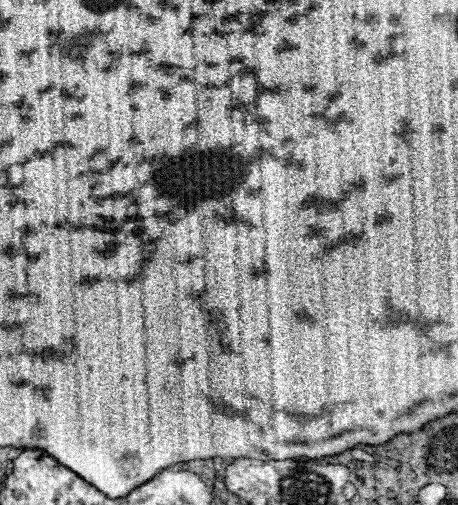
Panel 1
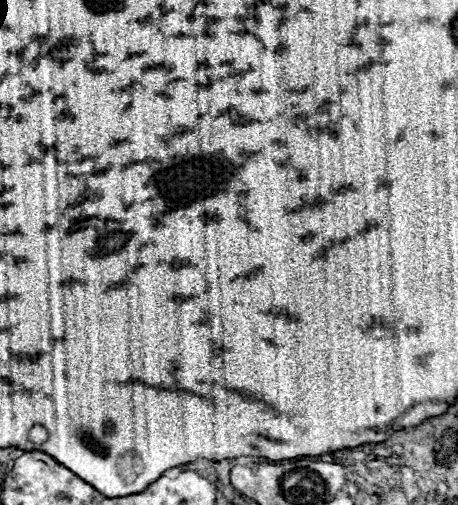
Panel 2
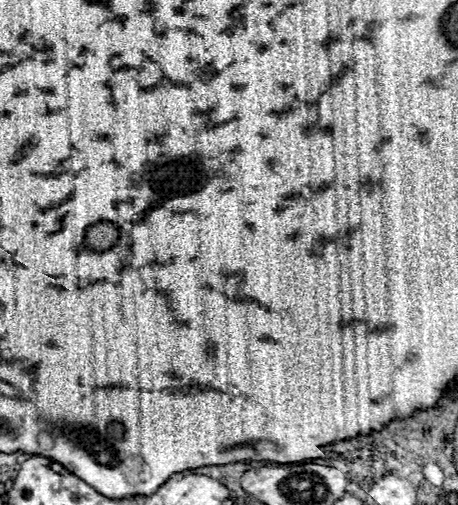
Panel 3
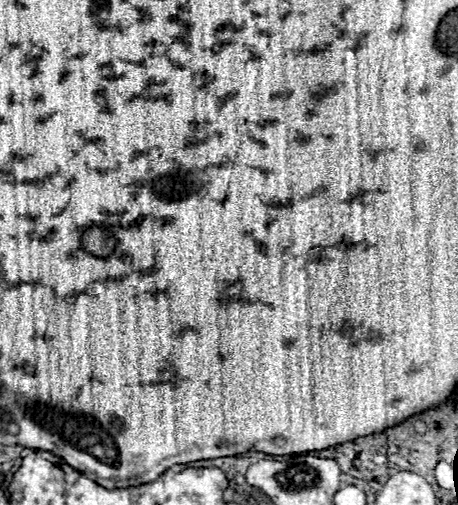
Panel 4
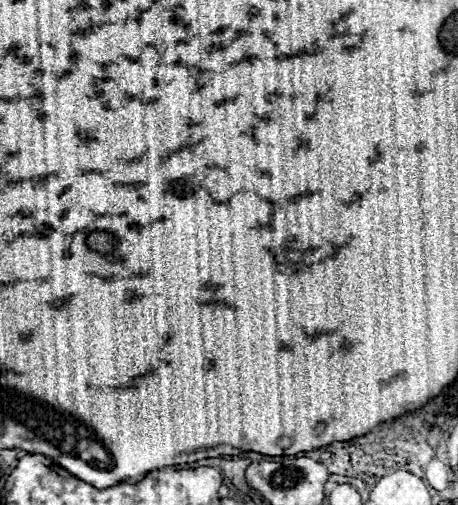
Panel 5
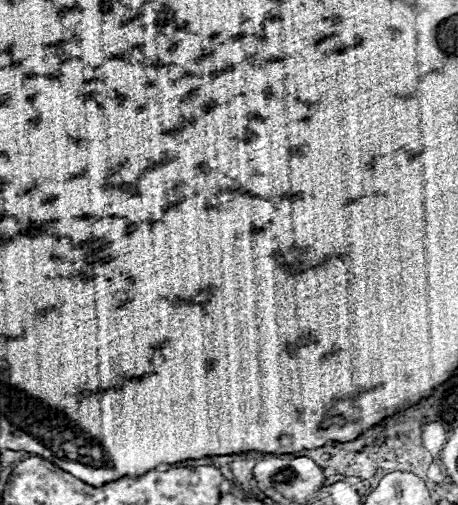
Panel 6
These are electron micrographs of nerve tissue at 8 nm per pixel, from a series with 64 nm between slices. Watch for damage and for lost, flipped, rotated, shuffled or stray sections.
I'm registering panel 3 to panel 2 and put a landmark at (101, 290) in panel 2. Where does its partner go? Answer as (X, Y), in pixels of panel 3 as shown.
(94, 285)

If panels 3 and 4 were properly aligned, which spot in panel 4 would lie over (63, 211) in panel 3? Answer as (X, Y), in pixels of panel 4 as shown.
(64, 218)

